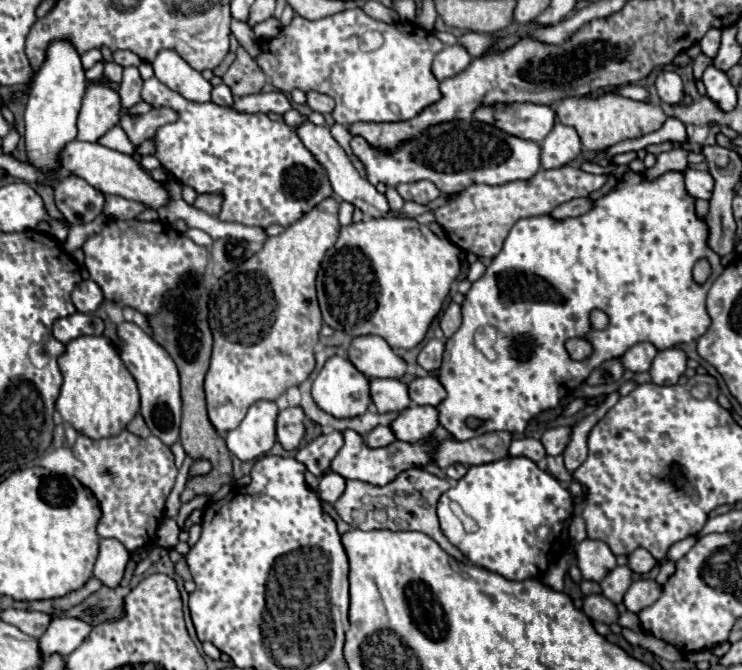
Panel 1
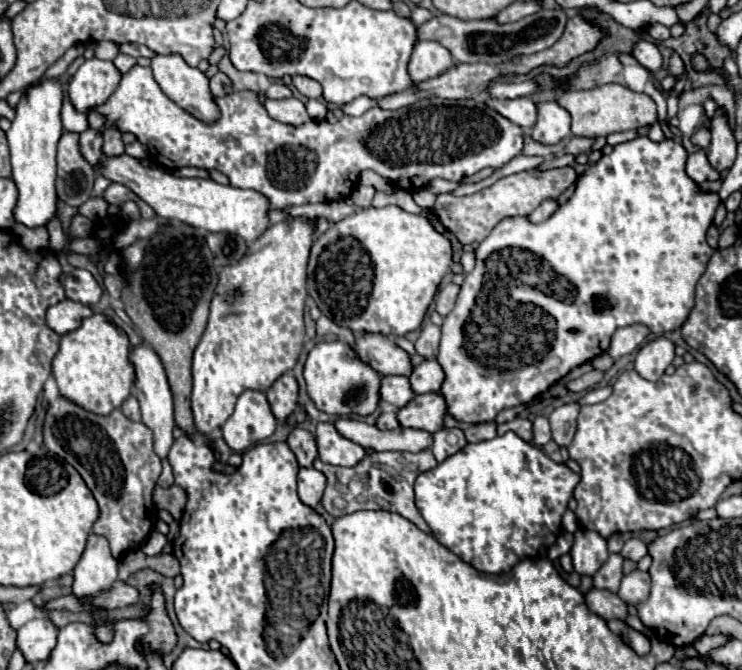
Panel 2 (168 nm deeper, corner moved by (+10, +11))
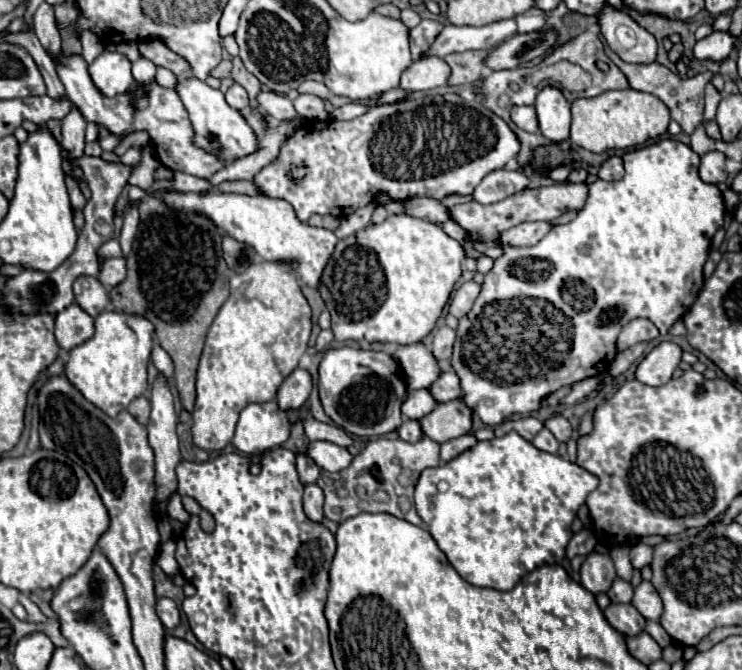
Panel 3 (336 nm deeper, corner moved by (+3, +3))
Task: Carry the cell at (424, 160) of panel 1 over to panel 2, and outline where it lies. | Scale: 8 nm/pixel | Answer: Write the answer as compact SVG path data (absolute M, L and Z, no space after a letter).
M134 65L130 71L122 75L120 85L110 95L110 99L92 111L104 115L106 119L104 129L116 127L120 133L134 133L138 141L148 147L148 155L156 165L166 167L170 171L188 165L200 169L218 169L230 179L232 187L262 191L270 199L272 209L346 199L354 191L356 177L364 169L374 169L378 175L390 179L398 189L414 193L426 187L436 177L460 181L462 177L472 177L484 167L498 169L516 155L520 155L524 145L522 127L502 117L482 99L452 101L452 99L430 97L418 101L418 105L406 105L396 111L374 107L360 117L344 115L336 123L328 123L326 119L322 119L322 121L308 121L306 125L298 125L298 127L282 125L280 121L274 121L266 113L264 105L258 101L258 95L254 91L234 91L222 99L216 99L216 103L222 115L210 127L200 119L192 117L190 113L186 113L172 99L168 99L154 81L150 67Z

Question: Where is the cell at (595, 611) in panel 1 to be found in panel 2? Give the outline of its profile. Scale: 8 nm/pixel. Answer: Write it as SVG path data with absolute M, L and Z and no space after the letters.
M592 589L586 593L586 605L588 609L602 617L602 619L626 619L628 617L628 605L614 593L606 589Z

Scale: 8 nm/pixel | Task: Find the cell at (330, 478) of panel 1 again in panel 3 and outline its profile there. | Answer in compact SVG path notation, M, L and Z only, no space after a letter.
M305 485L305 495L303 495L303 507L305 507L305 515L311 521L321 521L323 515L323 489L319 485Z

